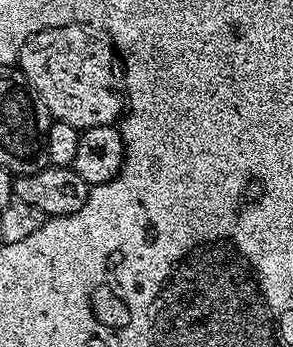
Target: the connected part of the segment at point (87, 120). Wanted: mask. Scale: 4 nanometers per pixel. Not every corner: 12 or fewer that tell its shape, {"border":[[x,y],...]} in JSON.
{"border":[[66,24],[22,41],[17,67],[80,130],[125,112],[116,53]]}

